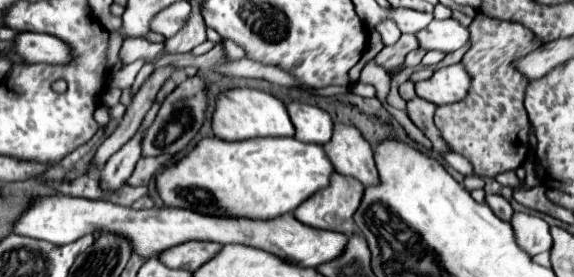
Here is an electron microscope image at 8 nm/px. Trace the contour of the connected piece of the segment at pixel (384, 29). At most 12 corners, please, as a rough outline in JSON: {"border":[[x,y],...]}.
{"border":[[380,21],[374,31],[380,33],[384,45],[400,39],[400,29],[392,21]]}

